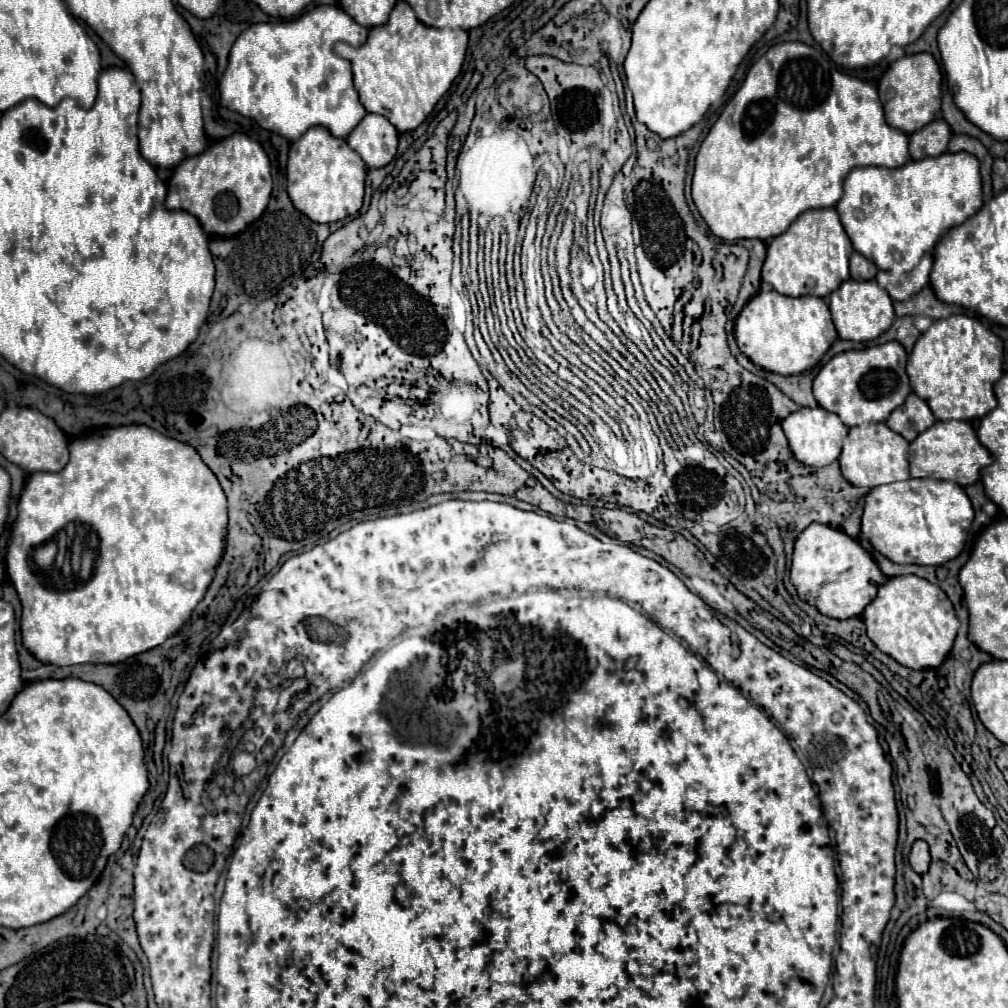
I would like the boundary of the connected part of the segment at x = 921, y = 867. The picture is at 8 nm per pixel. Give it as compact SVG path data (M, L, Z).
M916 841L912 845L912 853L910 853L910 865L916 873L926 873L928 865L930 865L930 851L928 851L928 843L924 841Z

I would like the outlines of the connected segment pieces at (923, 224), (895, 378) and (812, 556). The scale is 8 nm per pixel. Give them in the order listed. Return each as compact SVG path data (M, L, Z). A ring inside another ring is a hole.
M944 153L922 161L910 161L898 169L856 167L844 181L844 195L836 205L840 221L860 255L868 255L878 269L892 273L910 273L924 253L932 251L944 233L972 217L982 201L982 179L978 159L970 153Z
M898 341L840 353L832 357L814 379L814 397L818 405L836 413L846 427L884 423L908 395L910 379L906 375L906 351Z
M812 523L796 539L790 581L794 583L802 601L814 605L830 619L850 619L862 615L886 579L888 577L878 569L872 555L842 529Z

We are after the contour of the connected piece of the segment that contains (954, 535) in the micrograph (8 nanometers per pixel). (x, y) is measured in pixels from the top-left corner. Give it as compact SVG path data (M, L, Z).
M910 475L906 481L870 489L864 503L862 535L894 563L944 565L962 551L972 519L972 503L958 483Z

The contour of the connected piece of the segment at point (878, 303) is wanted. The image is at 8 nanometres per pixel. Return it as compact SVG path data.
M846 281L842 283L830 297L828 307L832 313L832 321L836 325L836 331L840 339L848 341L874 341L882 333L886 333L894 321L894 309L890 295L876 283L876 281Z

